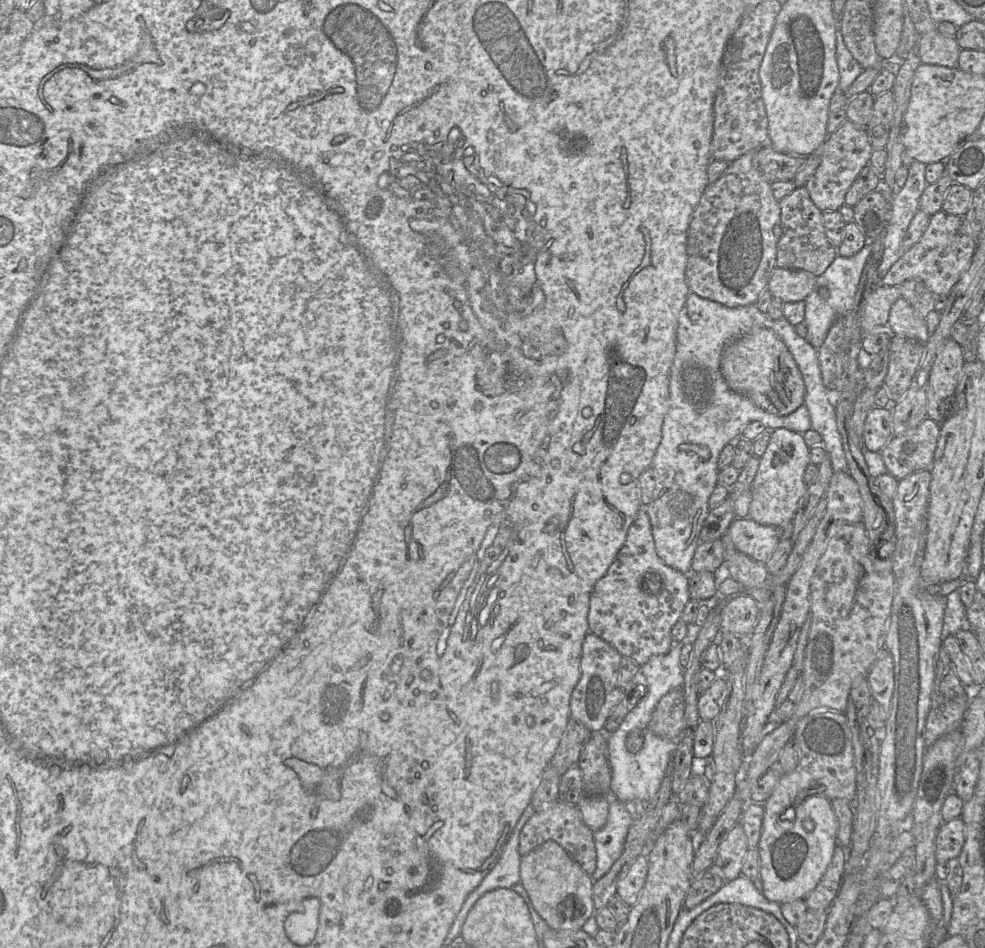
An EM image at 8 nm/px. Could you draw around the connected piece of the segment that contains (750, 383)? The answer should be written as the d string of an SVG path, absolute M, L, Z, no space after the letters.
M772 329L752 330L733 341L724 350L720 368L722 375L733 391L748 397L757 407L777 416L787 416L804 404L805 384L803 376L792 354Z

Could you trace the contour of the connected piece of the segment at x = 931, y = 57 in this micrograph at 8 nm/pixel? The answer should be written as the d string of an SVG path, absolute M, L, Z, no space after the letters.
M937 29L923 34L918 41L921 63L953 68L961 51L955 37L945 36Z

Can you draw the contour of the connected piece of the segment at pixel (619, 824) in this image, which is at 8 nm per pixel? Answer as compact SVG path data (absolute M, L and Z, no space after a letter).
M610 795L610 806L607 821L593 838L597 864L592 878L602 878L621 855L630 826L635 820L629 806Z

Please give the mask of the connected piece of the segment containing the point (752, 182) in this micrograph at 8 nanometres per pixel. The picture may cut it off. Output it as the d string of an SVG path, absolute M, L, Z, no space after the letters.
M747 152L731 162L724 174L709 184L692 214L688 229L685 276L690 292L727 307L756 303L776 267L777 243L782 234L779 201L773 196L771 183L753 165L755 153Z

